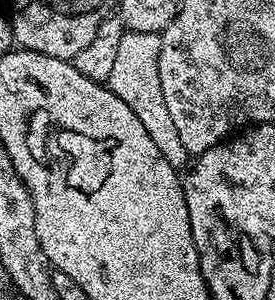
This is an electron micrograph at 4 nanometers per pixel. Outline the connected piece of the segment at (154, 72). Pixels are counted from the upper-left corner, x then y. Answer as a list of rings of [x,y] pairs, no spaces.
[[[128,31],[118,45],[114,70],[110,72],[106,86],[118,97],[122,97],[138,121],[142,121],[146,133],[150,133],[150,141],[158,145],[158,153],[162,153],[162,157],[166,157],[172,167],[184,169],[189,166],[190,156],[178,137],[178,129],[170,118],[170,112],[166,110],[166,97],[162,97],[162,80],[158,77],[159,52],[160,35]]]

